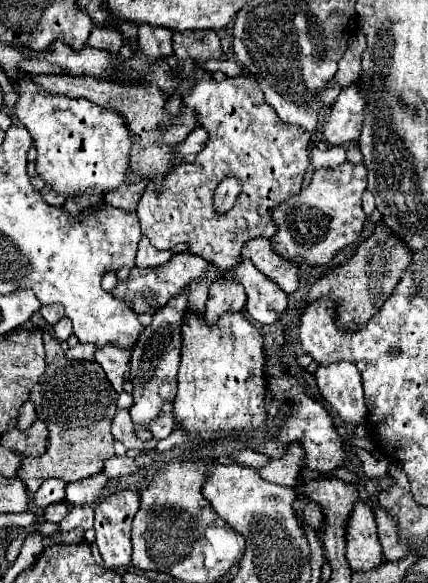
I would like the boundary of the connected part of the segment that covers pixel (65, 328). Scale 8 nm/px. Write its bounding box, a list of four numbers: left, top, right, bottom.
[54,316,72,342]

